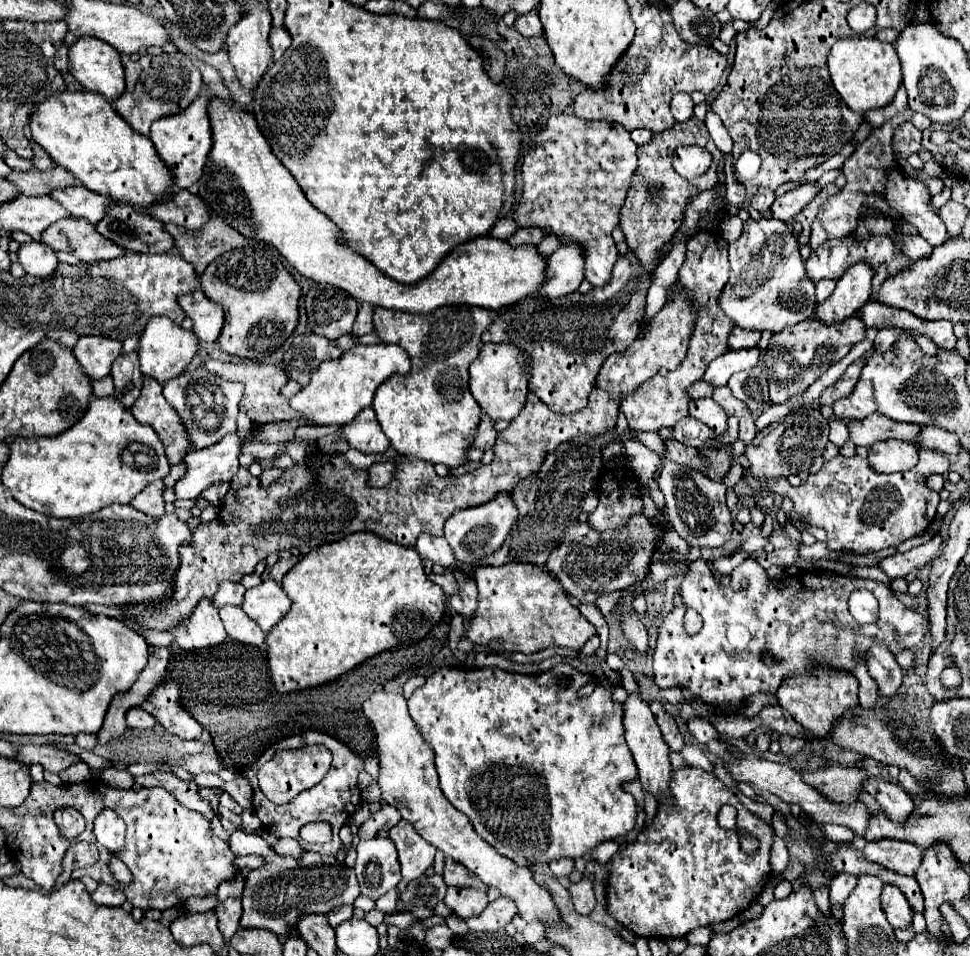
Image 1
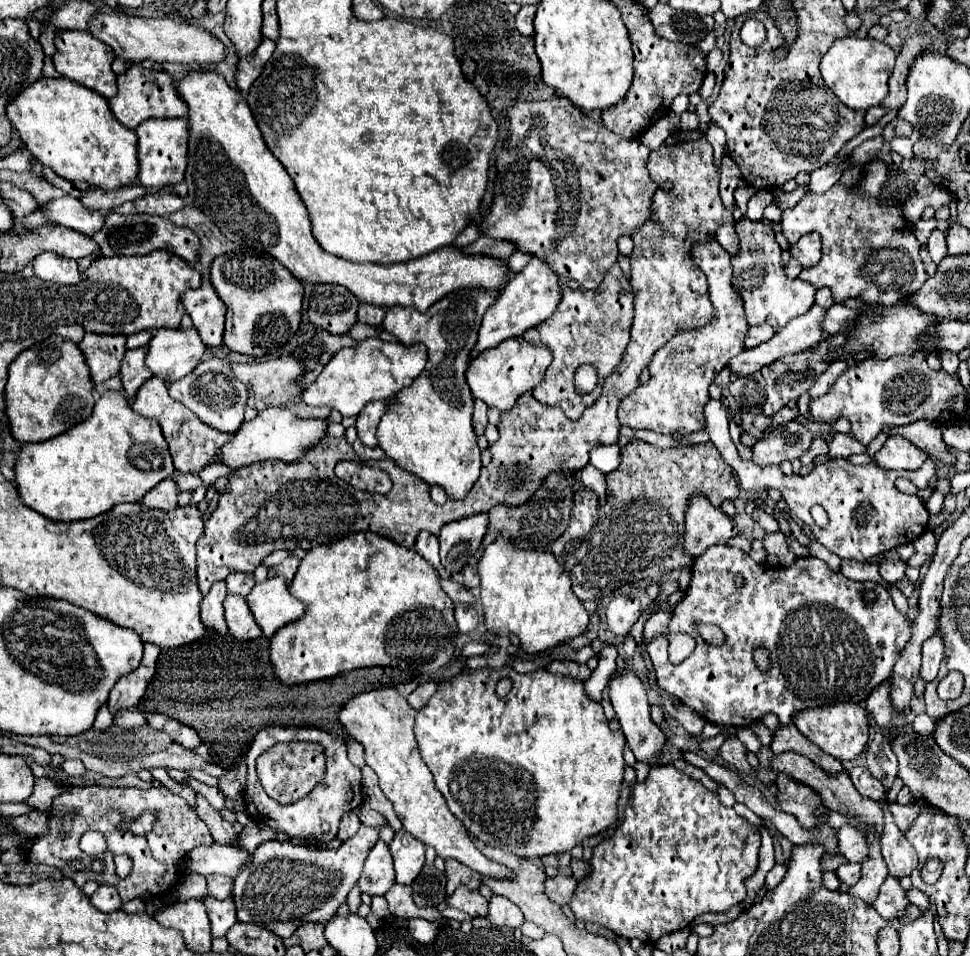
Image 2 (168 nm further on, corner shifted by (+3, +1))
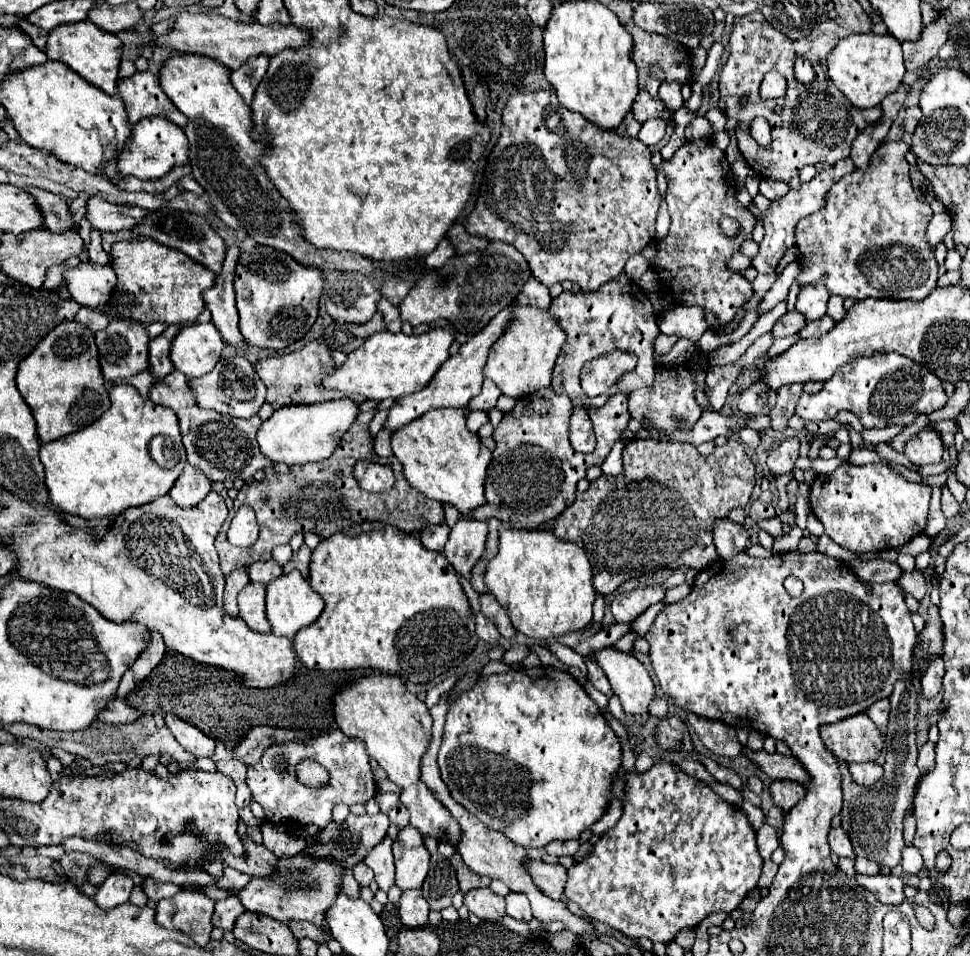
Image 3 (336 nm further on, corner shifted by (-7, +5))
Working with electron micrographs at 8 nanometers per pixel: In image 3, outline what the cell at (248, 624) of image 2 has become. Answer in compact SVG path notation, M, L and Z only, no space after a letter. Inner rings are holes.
M247 584L239 596L239 616L259 633L269 633L271 624L265 616L265 586L263 584Z

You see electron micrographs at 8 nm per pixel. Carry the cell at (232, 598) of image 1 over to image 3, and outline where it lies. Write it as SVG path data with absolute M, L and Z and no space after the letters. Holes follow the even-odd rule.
M269 560L269 562L255 562L253 566L249 566L249 582L267 584L269 580L277 578L279 574L281 574L281 568L273 560Z

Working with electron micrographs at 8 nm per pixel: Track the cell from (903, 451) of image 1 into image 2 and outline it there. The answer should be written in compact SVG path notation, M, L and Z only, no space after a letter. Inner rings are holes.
M891 436L885 446L875 454L881 468L887 470L917 470L927 460L925 452L915 444L909 444L903 436Z

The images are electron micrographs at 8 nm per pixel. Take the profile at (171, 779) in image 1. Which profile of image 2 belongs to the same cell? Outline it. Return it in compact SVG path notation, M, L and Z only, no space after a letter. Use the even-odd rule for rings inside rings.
M197 794L197 814L207 824L209 832L211 832L211 836L213 836L213 840L217 844L239 846L239 842L237 842L239 840L239 834L235 832L235 828L227 820L223 820L221 812L215 810L201 794Z

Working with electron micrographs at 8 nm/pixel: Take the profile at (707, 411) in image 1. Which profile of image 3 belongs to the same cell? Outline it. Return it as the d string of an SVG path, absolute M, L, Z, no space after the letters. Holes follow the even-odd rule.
M843 462L831 474L819 474L811 484L811 510L823 522L825 534L859 554L901 548L927 526L931 486L909 482L885 464L855 466Z

